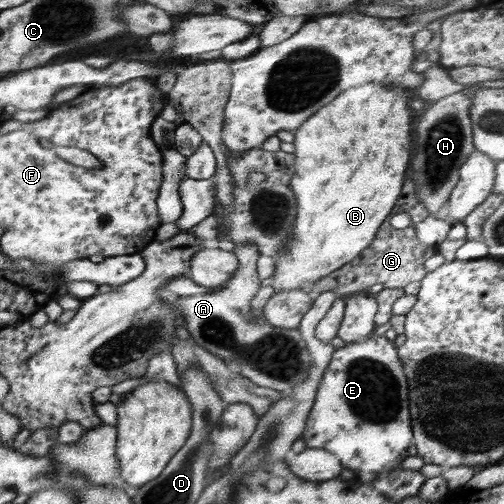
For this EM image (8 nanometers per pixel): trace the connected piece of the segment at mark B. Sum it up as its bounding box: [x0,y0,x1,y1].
[270,83,410,293]

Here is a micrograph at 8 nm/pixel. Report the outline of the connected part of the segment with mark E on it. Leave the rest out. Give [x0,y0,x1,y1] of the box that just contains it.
[301,331,412,472]

